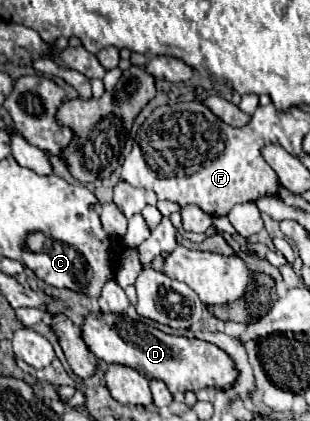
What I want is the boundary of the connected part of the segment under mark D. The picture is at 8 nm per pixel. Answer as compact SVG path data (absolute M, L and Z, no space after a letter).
M87 314L81 324L81 336L87 348L107 364L123 364L131 366L137 372L141 372L147 380L157 378L163 380L171 394L177 392L197 392L205 386L213 388L229 388L237 372L233 368L231 358L219 350L217 346L197 340L197 338L185 338L185 336L169 336L155 326L149 326L145 322L133 320L125 314Z

